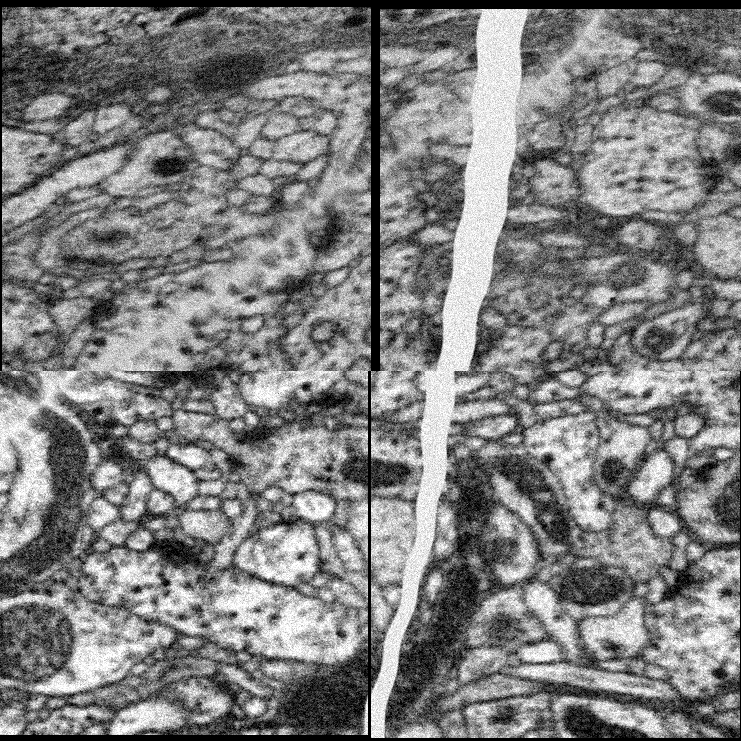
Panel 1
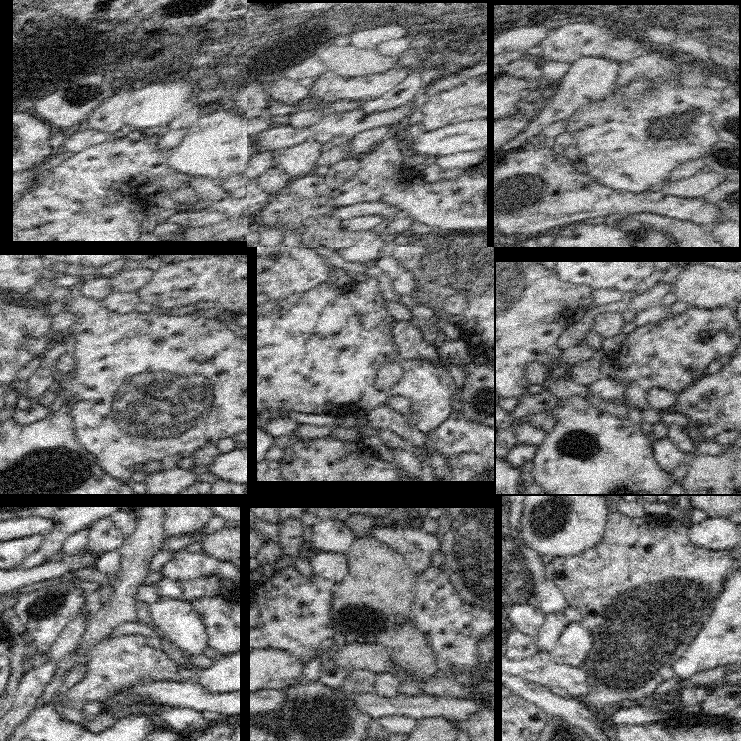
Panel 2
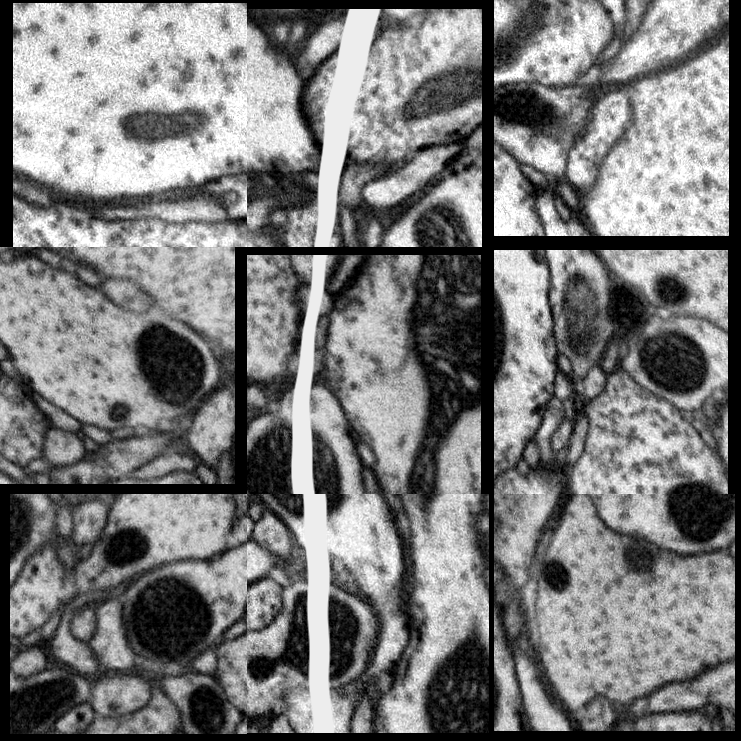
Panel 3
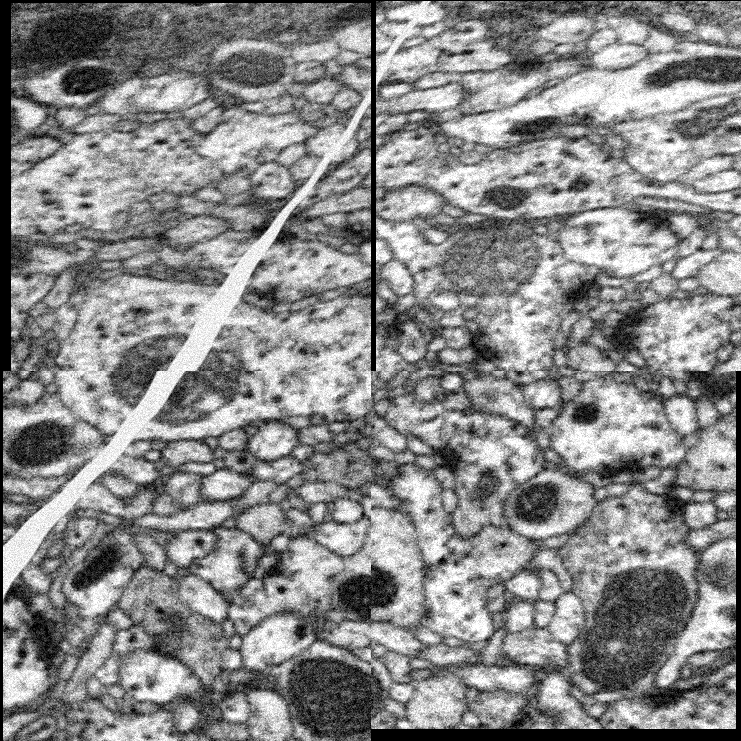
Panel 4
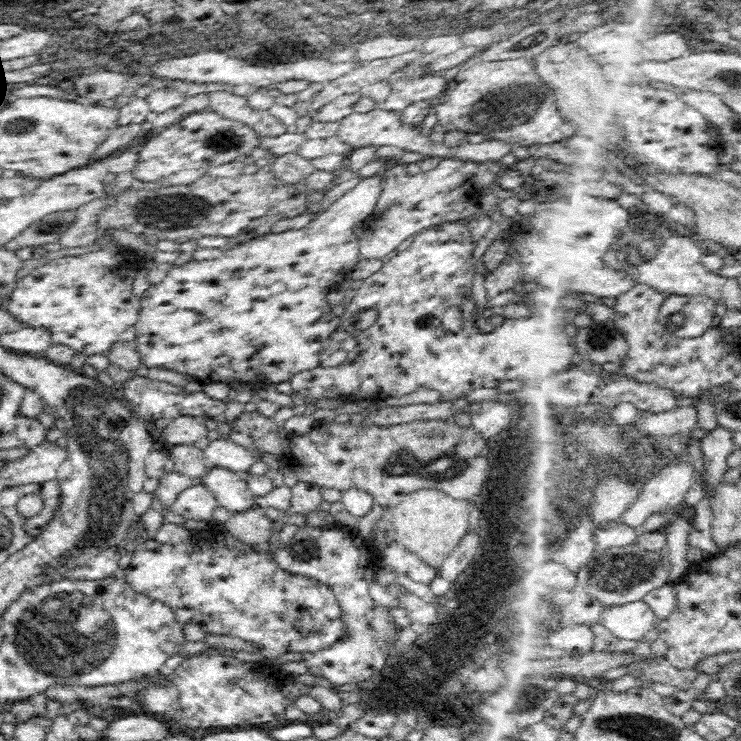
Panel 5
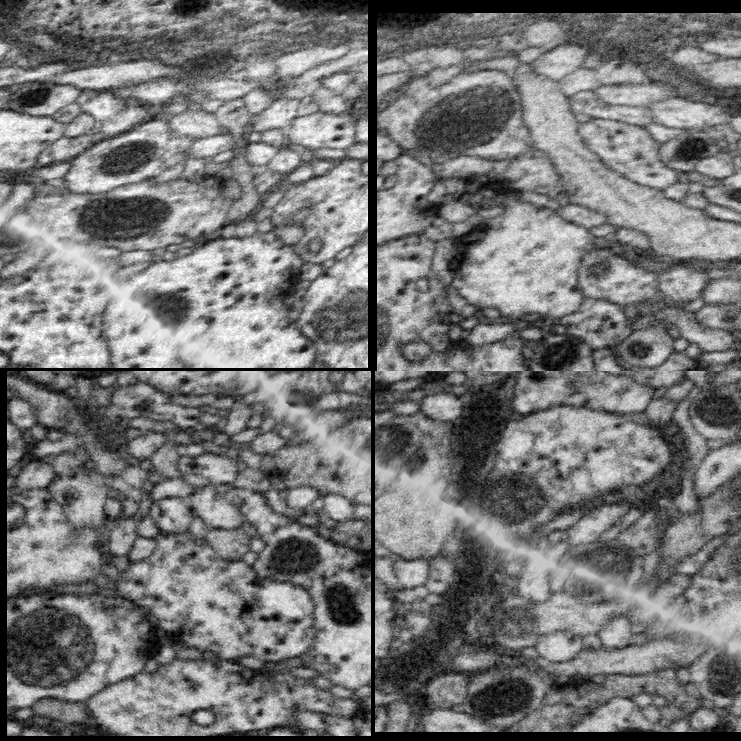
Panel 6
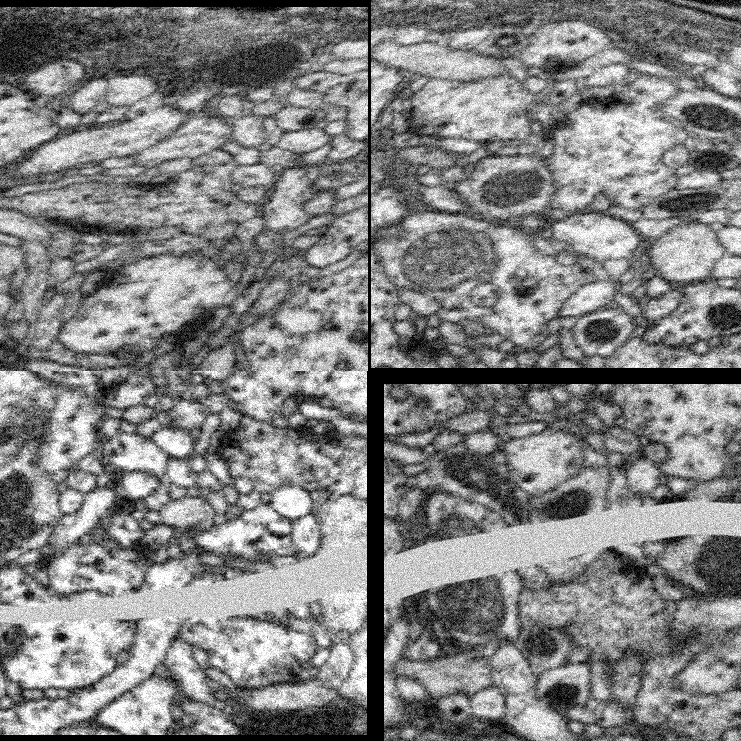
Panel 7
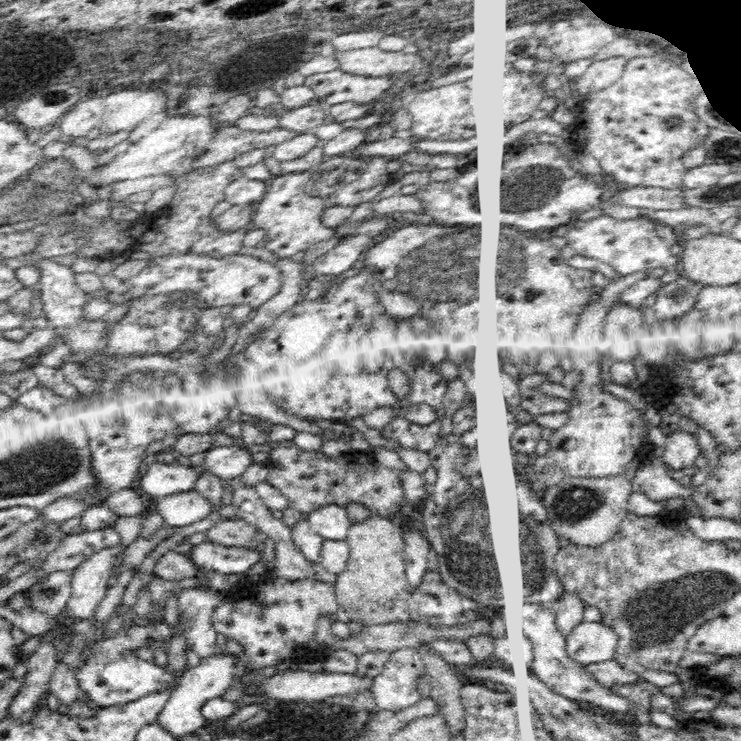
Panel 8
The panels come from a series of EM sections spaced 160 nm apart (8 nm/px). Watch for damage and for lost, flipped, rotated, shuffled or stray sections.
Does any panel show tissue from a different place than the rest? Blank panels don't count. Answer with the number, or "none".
3

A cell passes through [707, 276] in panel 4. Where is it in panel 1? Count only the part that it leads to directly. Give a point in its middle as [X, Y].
[729, 248]

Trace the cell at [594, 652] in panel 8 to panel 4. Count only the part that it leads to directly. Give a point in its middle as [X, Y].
[569, 620]

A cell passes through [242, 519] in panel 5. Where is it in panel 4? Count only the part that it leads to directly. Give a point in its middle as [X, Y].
[264, 521]

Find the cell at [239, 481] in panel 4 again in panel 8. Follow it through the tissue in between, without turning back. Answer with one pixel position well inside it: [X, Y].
[185, 509]

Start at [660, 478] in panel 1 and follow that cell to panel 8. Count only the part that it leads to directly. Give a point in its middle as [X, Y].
[682, 451]

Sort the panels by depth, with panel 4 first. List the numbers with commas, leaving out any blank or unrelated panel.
4, 2, 8, 7, 1, 5, 6

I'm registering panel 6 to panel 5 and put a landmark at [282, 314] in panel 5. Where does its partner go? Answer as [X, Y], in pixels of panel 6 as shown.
[235, 321]

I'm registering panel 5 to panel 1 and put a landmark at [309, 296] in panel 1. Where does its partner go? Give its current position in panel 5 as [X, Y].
[351, 285]

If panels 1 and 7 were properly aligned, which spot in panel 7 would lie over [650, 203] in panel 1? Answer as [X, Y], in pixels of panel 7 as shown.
[603, 198]

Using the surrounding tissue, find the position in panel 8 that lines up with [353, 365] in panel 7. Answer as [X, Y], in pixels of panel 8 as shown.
[375, 365]

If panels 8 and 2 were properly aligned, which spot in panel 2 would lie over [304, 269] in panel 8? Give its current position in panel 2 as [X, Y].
[332, 254]

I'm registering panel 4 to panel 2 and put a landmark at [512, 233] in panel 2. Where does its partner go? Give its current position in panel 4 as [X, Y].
[539, 219]

